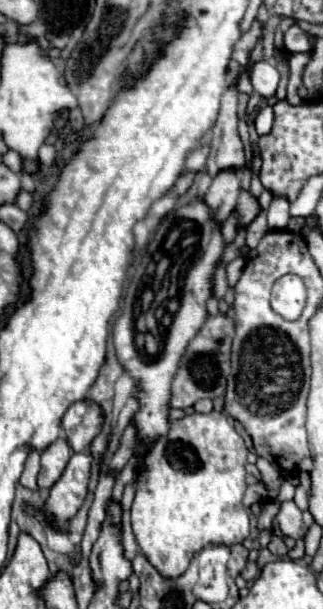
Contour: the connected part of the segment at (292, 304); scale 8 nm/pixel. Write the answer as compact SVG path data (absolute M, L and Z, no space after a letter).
M283 276L275 282L271 292L271 306L277 314L285 316L287 320L299 318L303 306L305 306L305 286L301 278L295 276Z

